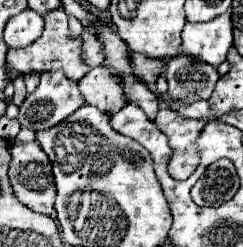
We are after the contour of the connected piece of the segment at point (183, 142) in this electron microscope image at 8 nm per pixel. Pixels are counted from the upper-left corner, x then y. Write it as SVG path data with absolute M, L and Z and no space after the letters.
M162 108L154 120L160 132L164 132L170 140L174 156L168 164L168 170L174 178L184 180L198 166L198 154L194 148L196 136L206 124L204 120L188 120L170 108Z

